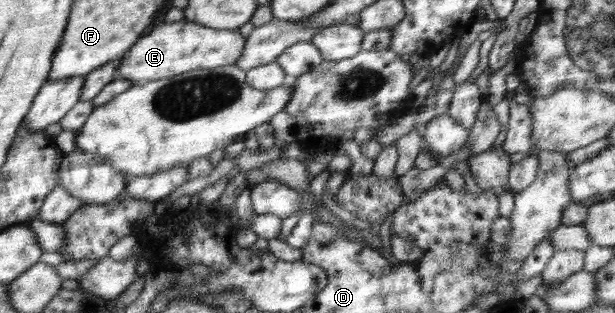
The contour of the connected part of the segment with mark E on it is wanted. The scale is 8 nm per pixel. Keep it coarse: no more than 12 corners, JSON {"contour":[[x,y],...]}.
{"contour":[[157,25],[113,78],[135,84],[235,65],[238,29]]}

